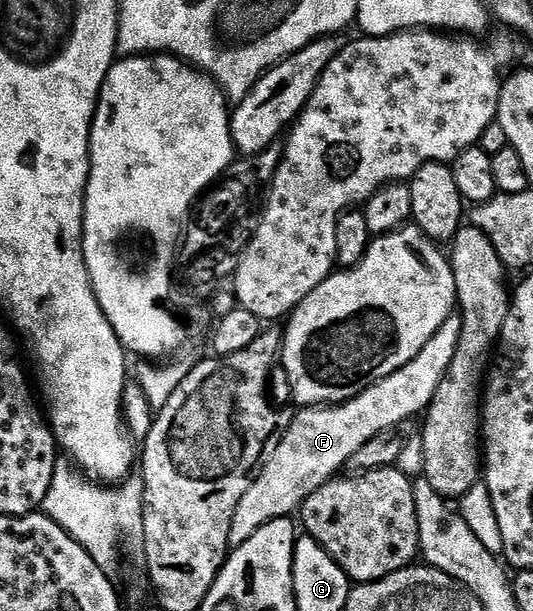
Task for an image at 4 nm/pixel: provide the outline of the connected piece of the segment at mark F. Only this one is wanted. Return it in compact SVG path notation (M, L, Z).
M451 315L432 335L432 339L423 349L408 362L402 369L396 370L392 375L380 379L372 387L368 387L360 395L352 399L343 401L340 405L319 405L317 407L302 407L293 414L290 425L283 432L282 438L278 441L278 446L270 452L269 457L262 462L262 469L258 473L258 478L248 487L244 494L244 499L240 499L240 507L236 507L236 515L232 515L232 529L228 531L228 539L231 546L237 547L248 543L264 523L272 523L272 519L290 517L297 514L302 508L302 504L324 483L335 480L349 466L352 455L368 443L380 431L388 431L392 427L406 423L409 417L425 414L426 408L432 403L436 395L436 387L444 379L448 367L452 363L452 355L456 355L456 343L460 343L460 327L462 326L461 316Z

